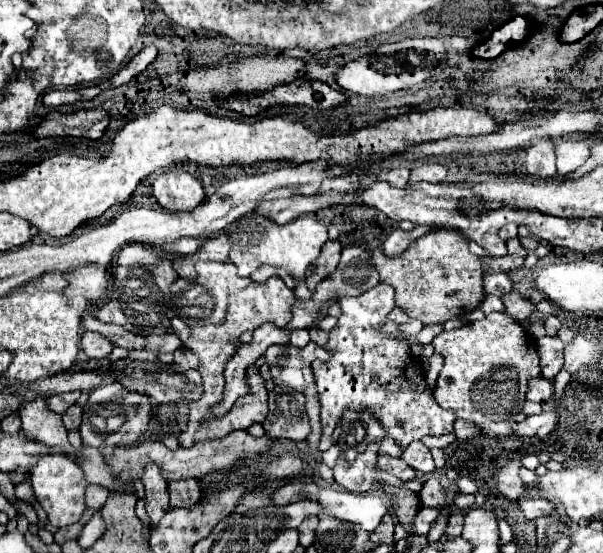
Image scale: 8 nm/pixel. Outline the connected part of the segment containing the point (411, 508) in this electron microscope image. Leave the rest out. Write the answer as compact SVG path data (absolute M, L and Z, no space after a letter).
M386 488L386 492L394 494L394 514L398 522L404 524L406 530L410 530L410 524L420 508L418 496L406 488Z

